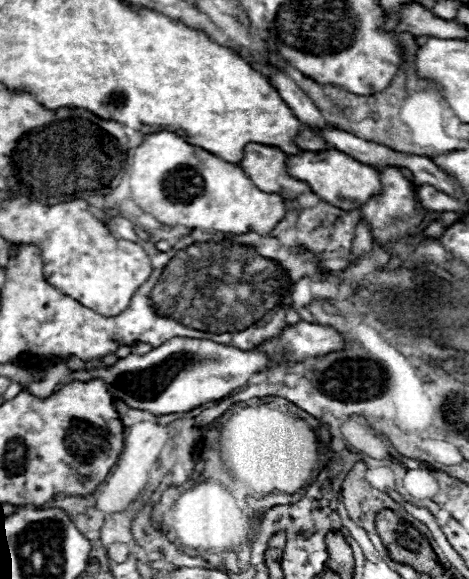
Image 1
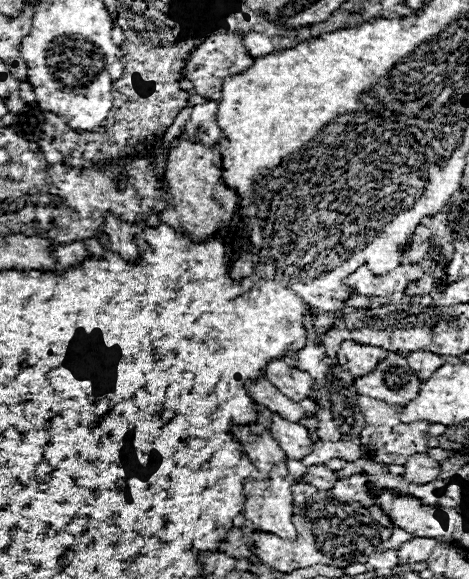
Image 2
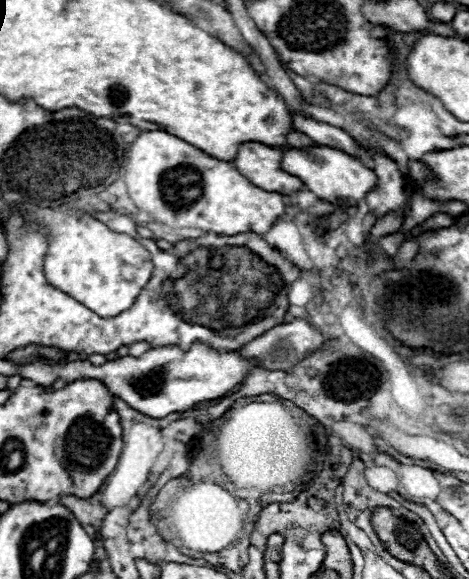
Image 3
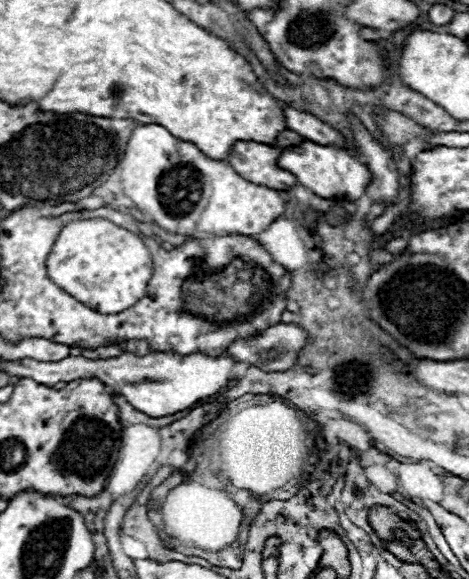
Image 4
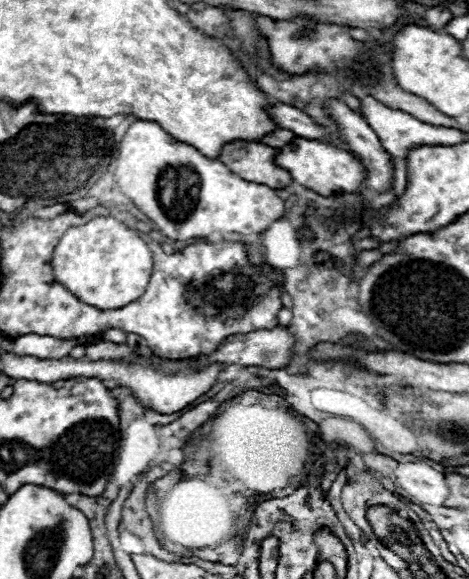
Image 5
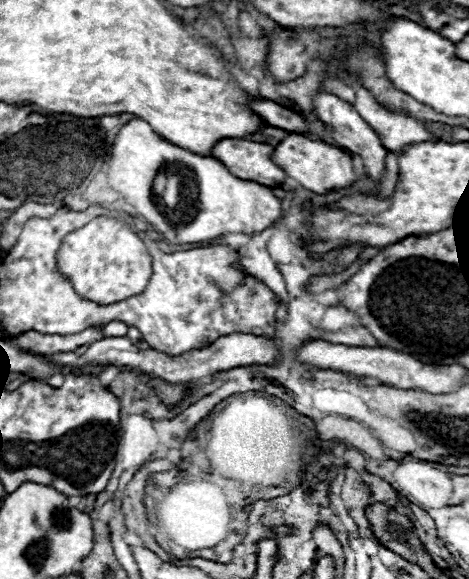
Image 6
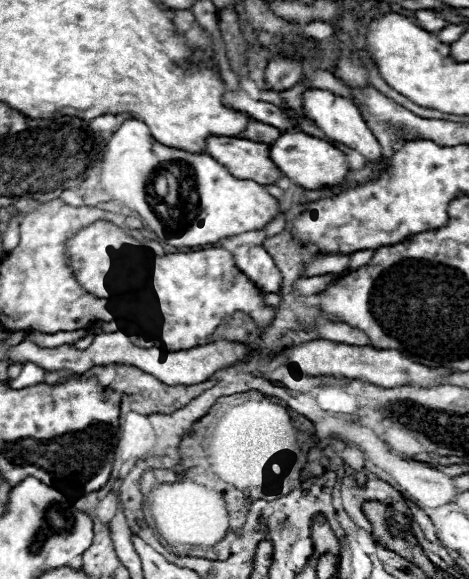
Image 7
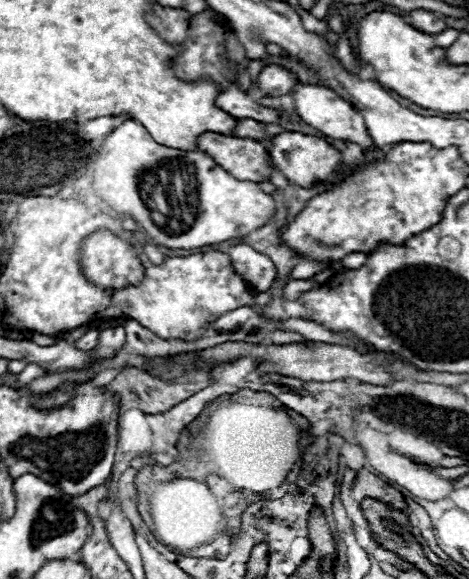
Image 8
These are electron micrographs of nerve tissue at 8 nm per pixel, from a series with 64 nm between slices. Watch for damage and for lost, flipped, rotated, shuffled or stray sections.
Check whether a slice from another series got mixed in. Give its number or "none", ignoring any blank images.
2

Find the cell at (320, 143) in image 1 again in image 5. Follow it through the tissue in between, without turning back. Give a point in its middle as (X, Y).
(281, 138)

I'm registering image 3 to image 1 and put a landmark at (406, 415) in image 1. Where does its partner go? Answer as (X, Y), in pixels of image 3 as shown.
(406, 415)

